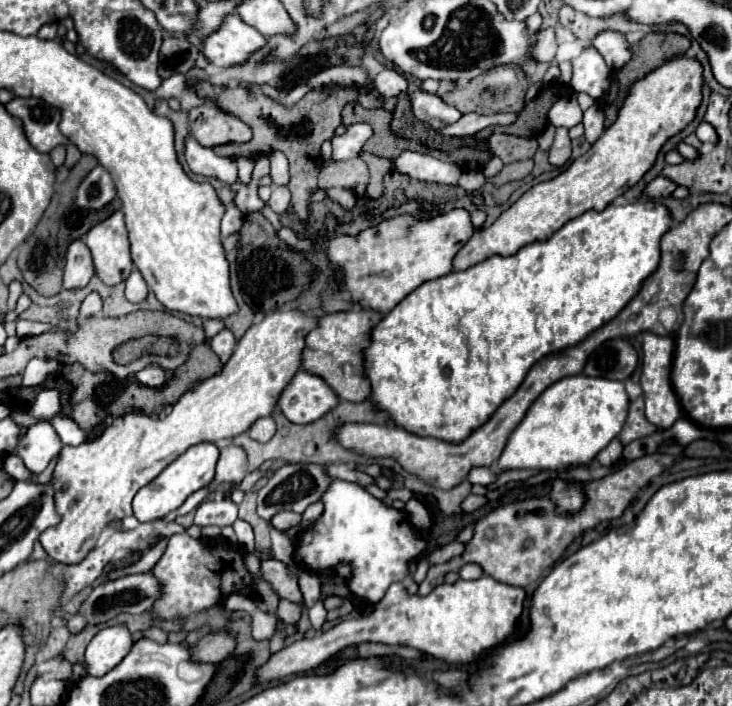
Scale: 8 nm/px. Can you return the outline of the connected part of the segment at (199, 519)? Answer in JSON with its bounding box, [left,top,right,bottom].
[194,499,238,527]

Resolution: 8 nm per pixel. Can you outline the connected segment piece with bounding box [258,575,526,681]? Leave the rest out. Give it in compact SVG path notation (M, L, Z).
M480 577L474 581L458 579L452 585L438 585L428 595L410 595L401 582L390 585L388 593L380 603L374 605L372 613L346 619L328 631L316 633L312 639L300 639L282 651L274 653L266 665L258 669L258 681L280 679L294 673L306 673L344 647L360 645L364 641L386 643L386 645L408 645L422 653L448 663L470 663L486 651L504 643L516 627L516 619L522 615L526 591L500 583L492 577Z

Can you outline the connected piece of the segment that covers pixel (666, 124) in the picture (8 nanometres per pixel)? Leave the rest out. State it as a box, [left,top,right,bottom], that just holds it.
[454,55,702,271]

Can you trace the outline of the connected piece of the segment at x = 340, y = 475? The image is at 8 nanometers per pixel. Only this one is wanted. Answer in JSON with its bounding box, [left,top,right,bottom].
[324,463,374,485]

